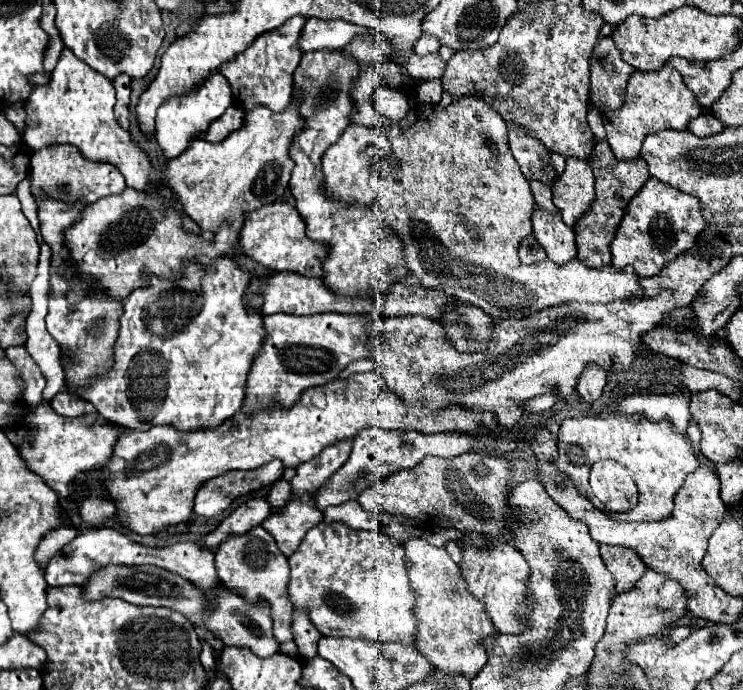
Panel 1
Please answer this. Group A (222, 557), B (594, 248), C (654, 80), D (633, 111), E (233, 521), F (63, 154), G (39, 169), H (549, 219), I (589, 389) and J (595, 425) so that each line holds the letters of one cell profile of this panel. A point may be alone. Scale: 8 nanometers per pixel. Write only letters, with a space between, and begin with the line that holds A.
A
B
C D
E
F G
H
I
J

